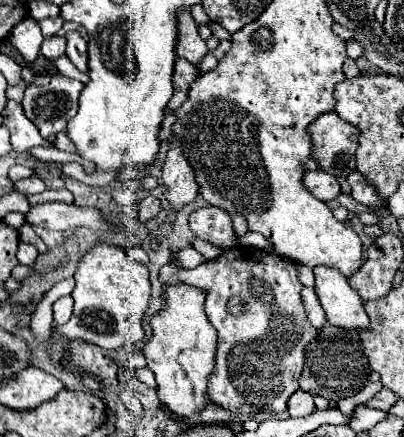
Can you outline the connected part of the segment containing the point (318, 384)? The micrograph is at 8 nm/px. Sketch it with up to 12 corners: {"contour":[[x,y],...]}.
{"contour":[[326,323],[310,343],[300,389],[352,397],[370,367],[356,333]]}

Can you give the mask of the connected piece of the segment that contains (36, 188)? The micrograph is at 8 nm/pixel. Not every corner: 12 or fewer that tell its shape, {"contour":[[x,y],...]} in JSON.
{"contour":[[36,175],[16,181],[16,191],[30,195],[46,189]]}

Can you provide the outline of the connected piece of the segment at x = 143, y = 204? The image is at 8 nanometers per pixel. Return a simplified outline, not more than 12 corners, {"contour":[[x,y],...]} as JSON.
{"contour":[[152,195],[140,201],[140,221],[160,213],[160,201]]}

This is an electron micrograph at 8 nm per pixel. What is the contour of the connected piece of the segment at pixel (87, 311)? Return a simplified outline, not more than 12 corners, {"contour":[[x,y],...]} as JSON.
{"contour":[[96,243],[76,263],[64,339],[136,345],[150,301],[148,267]]}

